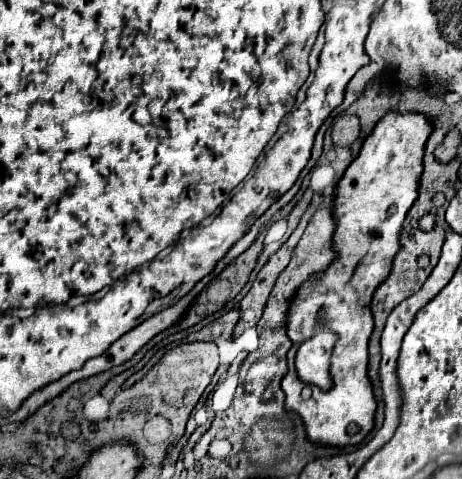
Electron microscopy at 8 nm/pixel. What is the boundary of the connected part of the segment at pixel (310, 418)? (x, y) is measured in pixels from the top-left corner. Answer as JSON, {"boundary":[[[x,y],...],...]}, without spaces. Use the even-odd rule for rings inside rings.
{"boundary":[[[388,113],[378,121],[374,131],[366,137],[358,157],[350,163],[346,173],[336,185],[334,193],[334,205],[332,215],[336,217],[336,233],[332,233],[332,249],[356,249],[356,255],[346,261],[342,267],[332,265],[316,281],[308,281],[308,285],[300,285],[300,293],[292,297],[292,309],[288,309],[288,337],[292,339],[294,347],[288,357],[288,373],[282,379],[282,389],[286,393],[286,409],[296,411],[304,425],[308,439],[314,443],[344,447],[344,445],[358,445],[366,439],[366,435],[374,427],[374,415],[376,415],[376,399],[372,391],[372,381],[368,377],[368,339],[374,329],[374,319],[370,311],[370,301],[374,291],[384,283],[384,279],[390,275],[392,259],[400,249],[400,229],[406,219],[408,209],[418,197],[418,185],[420,185],[420,173],[422,173],[422,157],[424,157],[424,143],[432,133],[430,121],[420,113]],[[322,321],[326,329],[332,329],[338,335],[336,349],[332,353],[332,389],[322,391],[314,385],[308,385],[300,381],[292,353],[300,343],[304,343],[306,337],[312,337],[314,327]]]}

